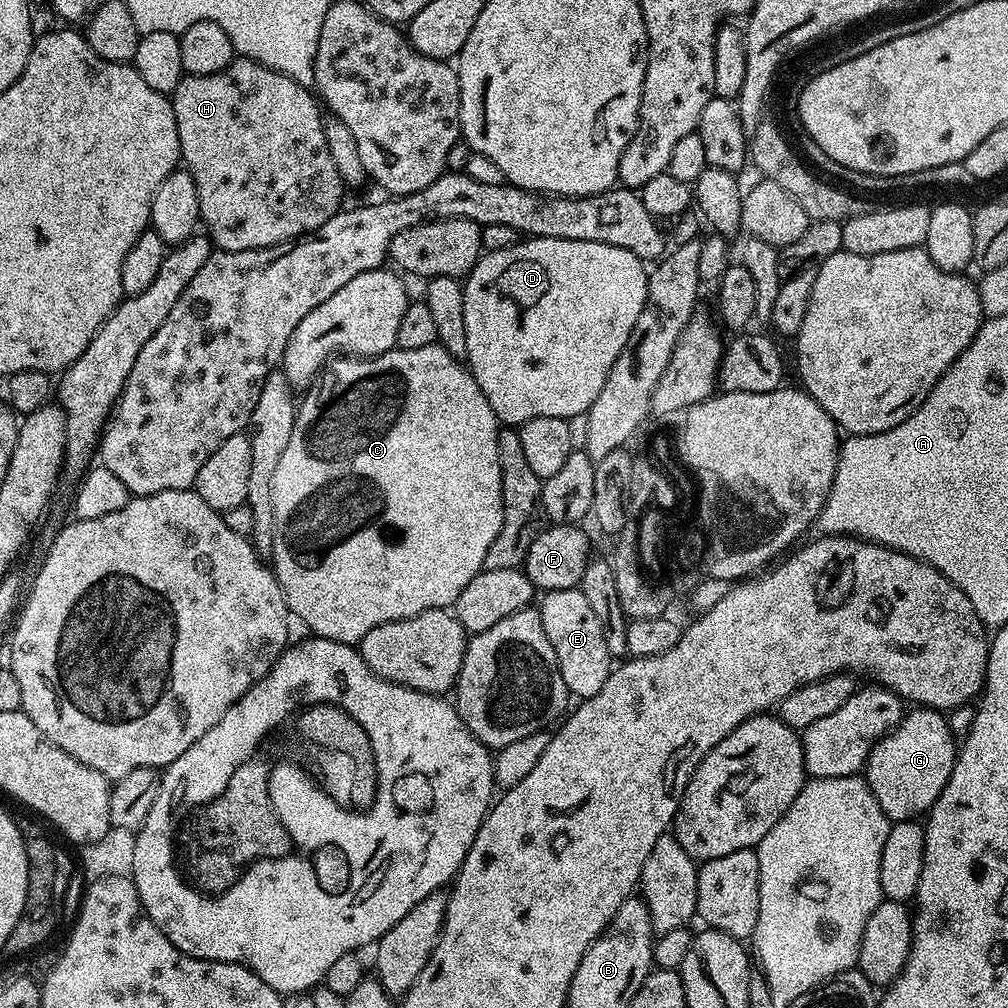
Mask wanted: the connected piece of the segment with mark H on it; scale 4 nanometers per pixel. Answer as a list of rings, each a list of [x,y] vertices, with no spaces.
[[[236,58],[232,63],[227,64],[221,72],[205,76],[185,75],[170,93],[174,122],[178,126],[180,159],[183,167],[194,178],[194,186],[198,190],[200,224],[208,239],[219,251],[241,252],[255,248],[269,248],[275,244],[284,244],[287,240],[297,240],[299,236],[306,236],[309,232],[318,230],[329,218],[341,211],[340,199],[343,198],[344,192],[346,193],[346,185],[338,174],[338,166],[334,166],[334,158],[330,158],[330,150],[326,146],[325,117],[320,116],[321,105],[318,103],[317,97],[308,91],[309,89],[305,85],[294,82],[286,74],[270,70],[253,60]]]

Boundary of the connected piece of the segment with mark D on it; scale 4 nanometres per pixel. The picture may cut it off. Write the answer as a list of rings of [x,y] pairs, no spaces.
[[[533,236],[521,239],[514,246],[497,252],[484,252],[478,263],[468,273],[463,281],[464,285],[464,309],[466,310],[466,360],[470,365],[470,371],[482,394],[490,402],[497,421],[504,426],[519,426],[530,422],[533,418],[562,418],[568,420],[573,416],[583,416],[588,407],[598,398],[602,386],[606,383],[606,374],[610,374],[610,366],[618,362],[618,354],[626,346],[634,326],[638,322],[638,314],[646,306],[648,297],[649,269],[645,261],[639,260],[630,250],[610,246],[602,242],[582,242],[570,238],[546,238],[545,236]]]

